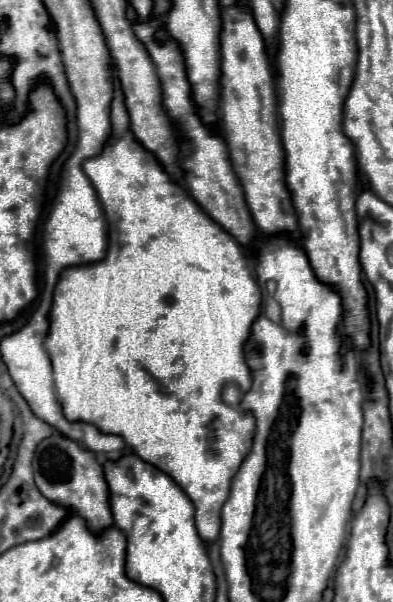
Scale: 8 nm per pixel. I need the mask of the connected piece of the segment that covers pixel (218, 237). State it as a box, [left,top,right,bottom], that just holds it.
[44,82,262,544]

